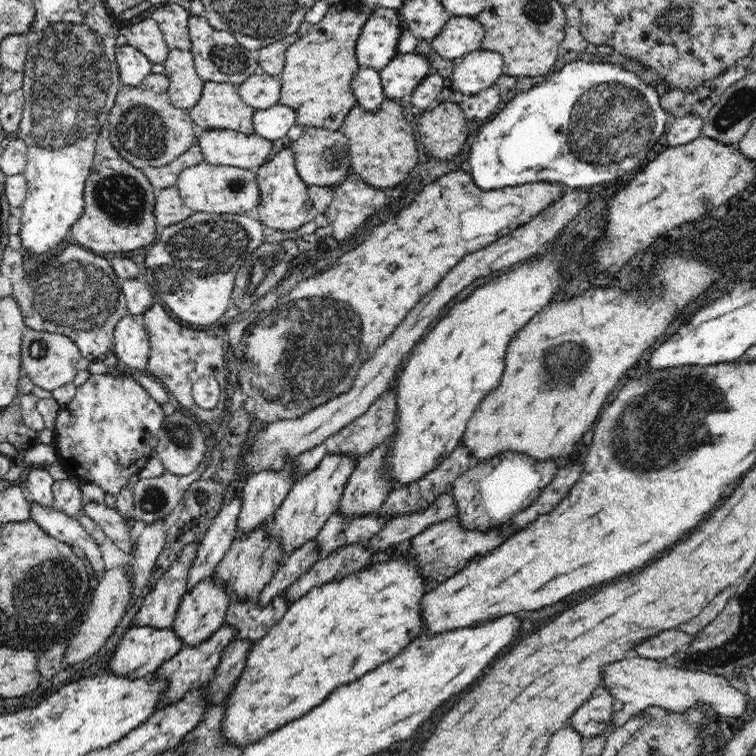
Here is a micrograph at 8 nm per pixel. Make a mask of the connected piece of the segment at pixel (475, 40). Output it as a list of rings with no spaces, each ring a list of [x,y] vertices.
[[[451,16],[444,30],[430,43],[443,59],[459,60],[462,56],[481,49],[485,28],[476,18]]]

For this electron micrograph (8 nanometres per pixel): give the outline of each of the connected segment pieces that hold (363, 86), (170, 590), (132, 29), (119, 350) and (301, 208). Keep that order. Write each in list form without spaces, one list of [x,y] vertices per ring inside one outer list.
[[[361,68],[352,82],[352,92],[356,95],[357,103],[366,111],[381,108],[387,99],[384,82],[376,68]]]
[[[197,544],[182,547],[182,554],[157,581],[144,598],[140,610],[132,616],[130,627],[170,629],[183,597],[187,594],[186,578],[196,557]]]
[[[152,17],[143,19],[132,26],[122,27],[118,34],[126,36],[128,45],[142,52],[151,64],[166,62],[170,54],[163,32]]]
[[[127,314],[117,322],[112,353],[120,360],[120,367],[145,372],[150,356],[150,339],[142,316]]]
[[[285,148],[276,153],[266,164],[256,169],[261,203],[254,209],[254,215],[266,226],[276,230],[296,230],[306,222],[314,220],[319,213],[308,195],[308,184],[298,174],[294,151]]]

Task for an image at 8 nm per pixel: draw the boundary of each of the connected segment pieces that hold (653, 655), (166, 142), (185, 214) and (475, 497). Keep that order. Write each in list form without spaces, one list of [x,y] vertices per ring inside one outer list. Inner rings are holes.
[[[679,627],[662,631],[658,636],[645,640],[635,646],[633,655],[650,658],[656,661],[669,660],[682,647],[693,643],[695,634],[682,632]]]
[[[151,73],[140,85],[128,87],[123,85],[114,102],[114,107],[109,111],[108,130],[114,148],[120,152],[124,160],[128,160],[133,167],[163,167],[183,155],[192,145],[196,144],[193,121],[188,109],[172,106],[168,96],[169,79],[165,74]]]
[[[177,186],[164,188],[157,193],[152,214],[156,217],[156,225],[164,228],[178,224],[192,216],[195,212],[184,204]]]
[[[508,451],[489,461],[480,461],[450,485],[456,519],[469,532],[492,532],[528,508],[557,473],[555,461],[536,461],[528,455]]]

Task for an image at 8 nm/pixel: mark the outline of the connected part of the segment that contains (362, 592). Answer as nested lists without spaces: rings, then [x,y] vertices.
[[[403,553],[400,560],[377,563],[344,580],[312,588],[306,596],[291,604],[282,620],[253,643],[246,656],[244,671],[221,703],[224,705],[224,718],[220,724],[222,739],[228,741],[228,745],[240,748],[254,744],[308,714],[338,687],[360,680],[368,672],[396,658],[422,632],[420,604],[424,594],[436,588],[436,584],[422,579],[418,570],[415,560]]]

